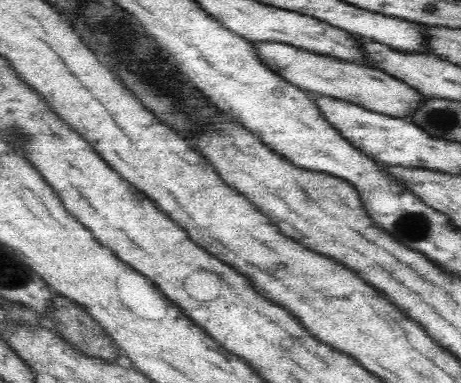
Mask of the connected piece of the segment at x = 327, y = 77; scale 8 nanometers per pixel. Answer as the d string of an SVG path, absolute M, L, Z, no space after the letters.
M254 43L253 46L257 48L259 58L265 62L265 65L312 96L326 96L347 101L369 112L382 113L387 117L408 121L411 120L411 115L419 112L426 103L426 98L419 90L381 69L343 63L330 57L313 55L291 45Z

